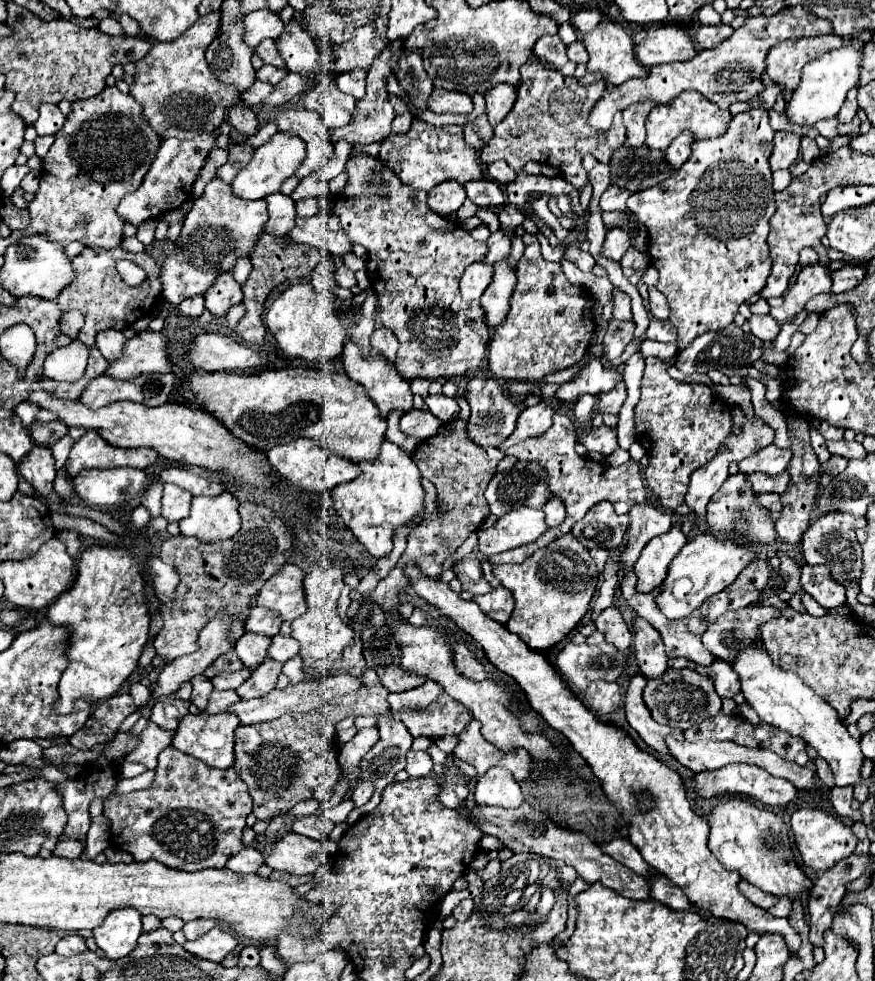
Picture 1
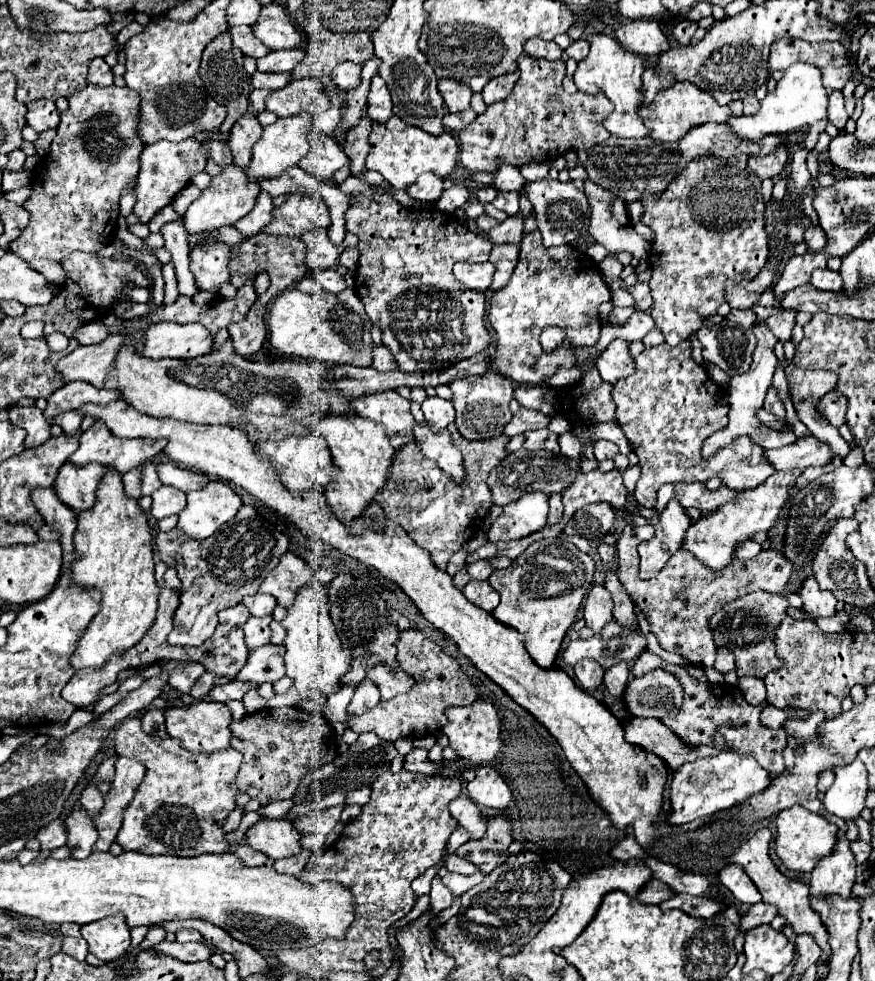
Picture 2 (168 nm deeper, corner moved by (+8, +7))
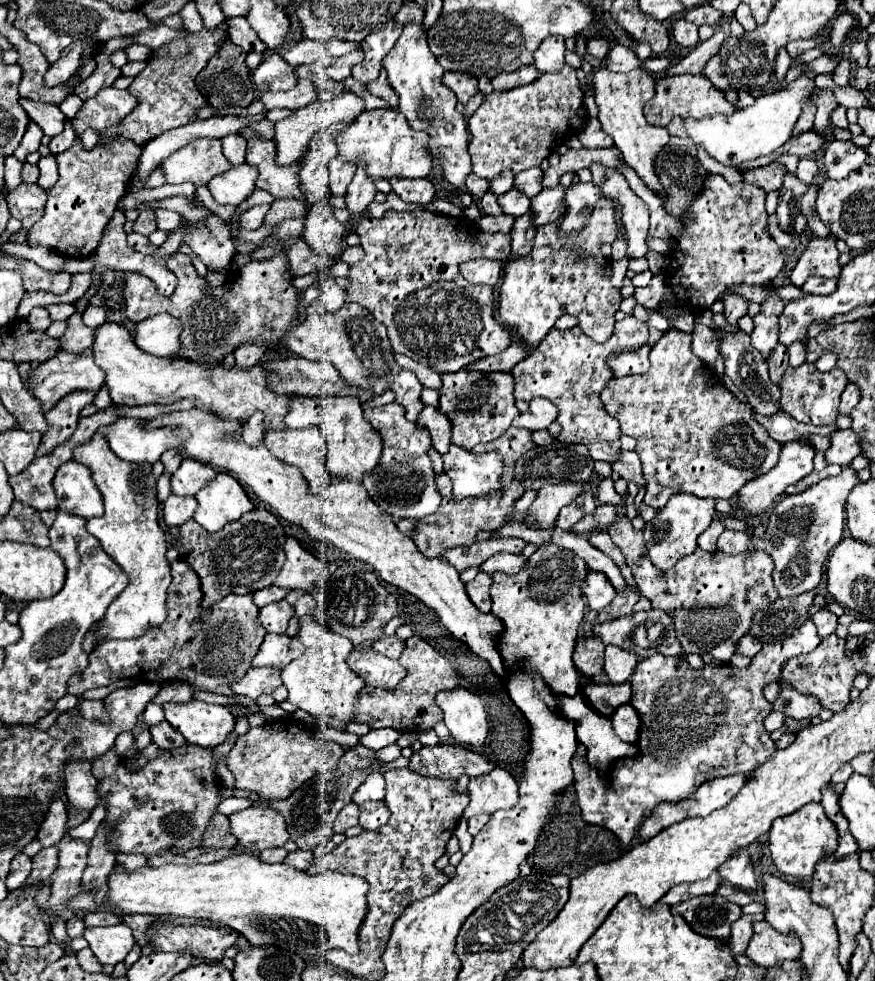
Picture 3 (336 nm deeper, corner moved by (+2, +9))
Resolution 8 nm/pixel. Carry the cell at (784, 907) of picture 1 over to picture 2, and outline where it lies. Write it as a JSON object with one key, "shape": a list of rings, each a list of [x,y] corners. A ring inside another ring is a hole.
{"shape":[[[754,904],[750,906],[750,910],[740,918],[740,930],[750,930],[752,926],[758,924],[770,924],[772,918],[776,916],[776,908],[774,906],[766,906],[766,904]]]}

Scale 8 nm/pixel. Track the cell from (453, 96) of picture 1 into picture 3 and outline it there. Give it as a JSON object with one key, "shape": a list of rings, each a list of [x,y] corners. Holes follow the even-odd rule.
{"shape":[[[446,72],[444,86],[448,86],[462,104],[466,104],[478,92],[478,80],[462,72]]]}

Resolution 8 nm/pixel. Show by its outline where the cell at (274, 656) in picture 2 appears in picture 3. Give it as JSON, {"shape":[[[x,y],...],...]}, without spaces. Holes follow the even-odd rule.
{"shape":[[[286,634],[280,636],[266,636],[256,658],[252,660],[252,668],[274,668],[274,670],[284,670],[296,656],[300,656],[304,648],[300,648],[298,638],[290,638]]]}

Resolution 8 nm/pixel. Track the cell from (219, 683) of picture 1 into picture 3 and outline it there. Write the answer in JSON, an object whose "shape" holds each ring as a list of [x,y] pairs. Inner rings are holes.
{"shape":[[[172,682],[170,686],[162,688],[162,692],[158,692],[156,704],[166,704],[166,702],[190,702],[194,698],[194,688],[188,682]]]}

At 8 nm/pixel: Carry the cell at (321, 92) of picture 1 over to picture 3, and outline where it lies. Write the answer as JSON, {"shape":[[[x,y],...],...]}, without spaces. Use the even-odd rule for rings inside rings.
{"shape":[[[298,80],[298,84],[286,92],[264,92],[260,96],[266,110],[272,110],[272,108],[298,110],[298,108],[308,106],[316,98],[318,98],[318,92],[316,92],[312,80]]]}

